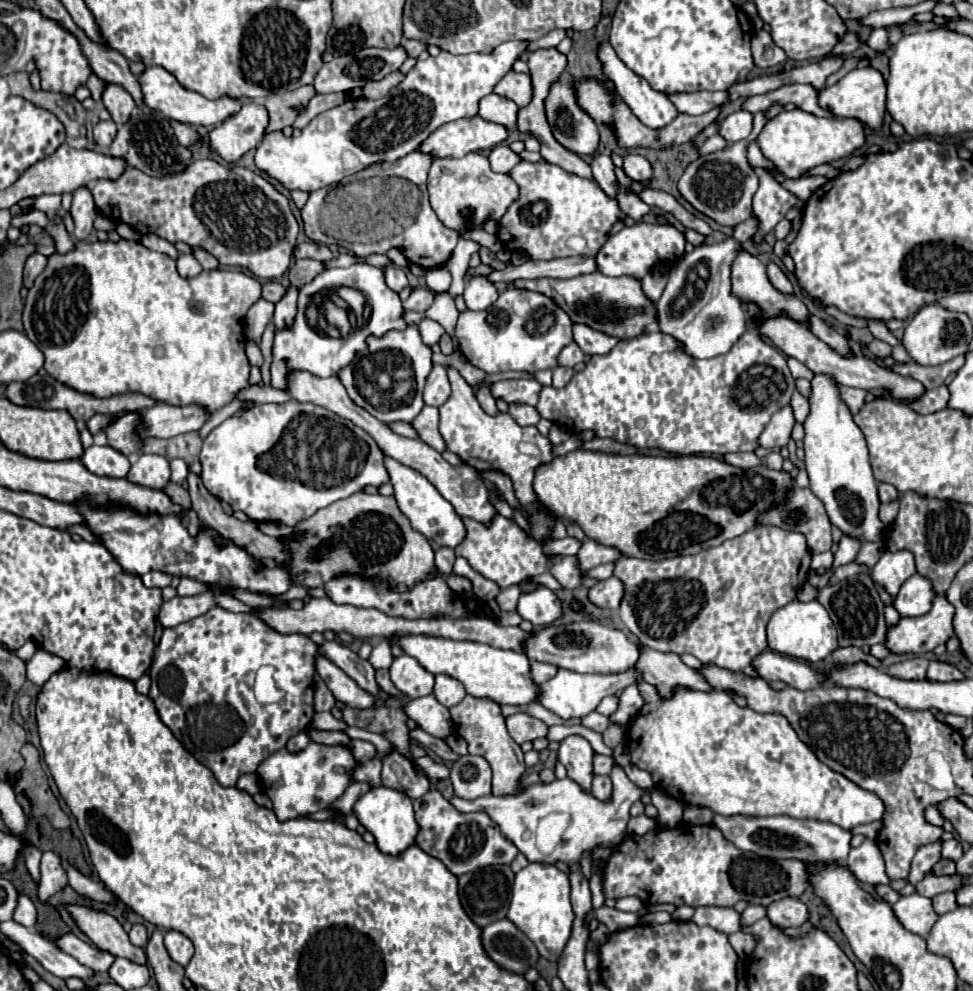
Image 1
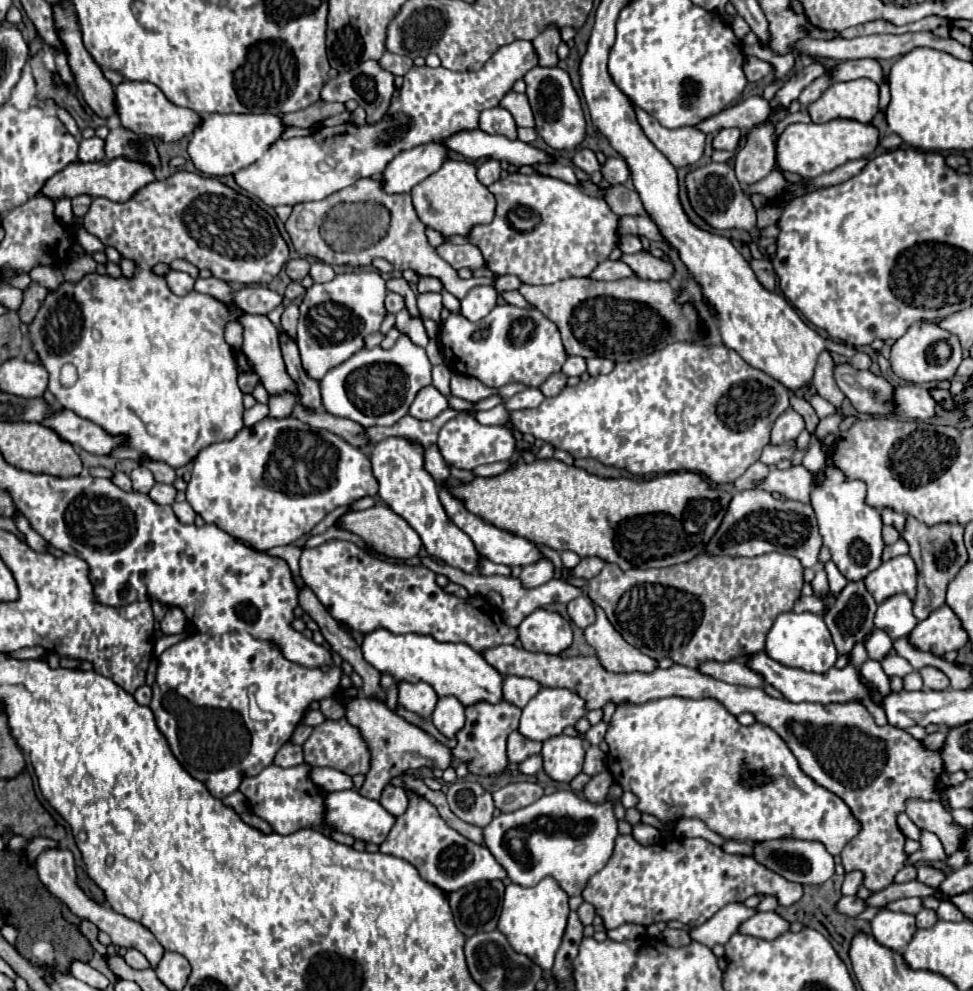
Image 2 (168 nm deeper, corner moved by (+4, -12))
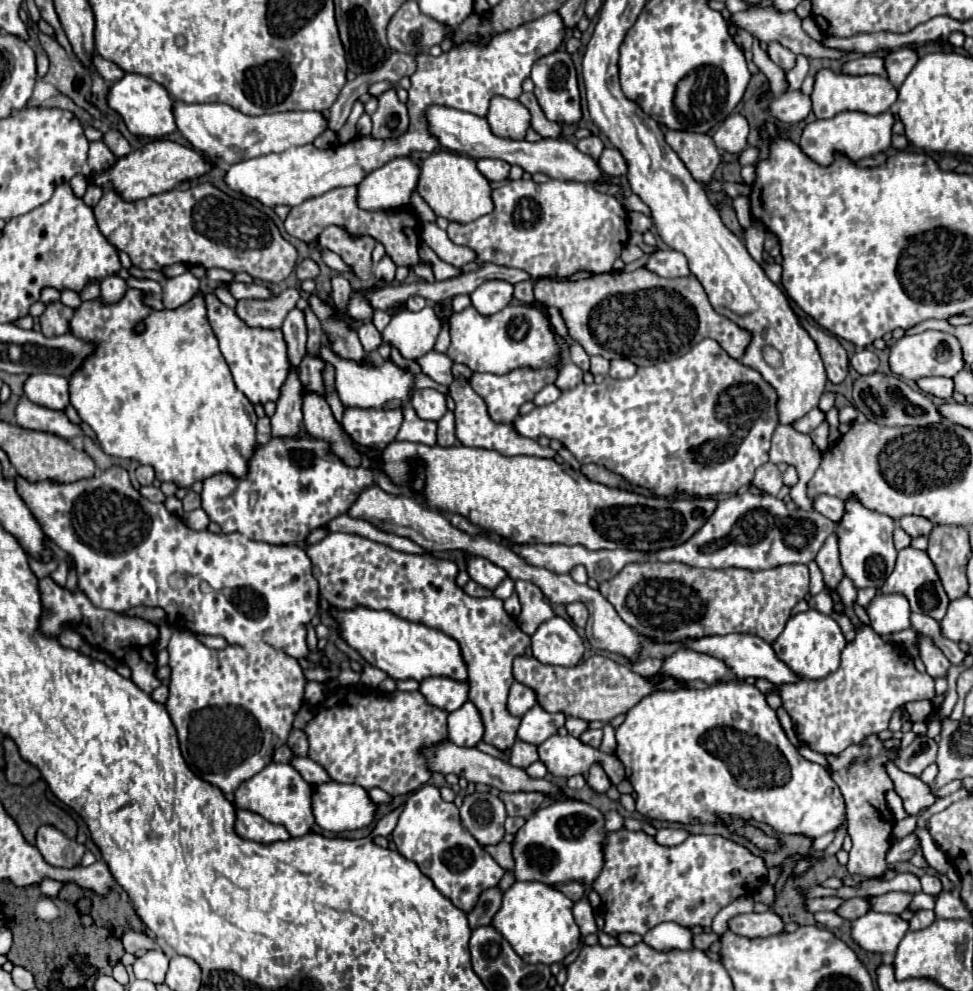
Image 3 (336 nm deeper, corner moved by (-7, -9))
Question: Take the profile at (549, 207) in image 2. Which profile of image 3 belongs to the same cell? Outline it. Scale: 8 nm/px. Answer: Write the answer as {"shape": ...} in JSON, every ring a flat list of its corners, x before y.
{"shape":[[512,180,492,192,494,212,482,216,470,224,448,226,448,236,454,244,468,246,476,252,478,264,492,262,508,268,524,270,536,278,568,278,580,270,600,274,612,272,614,260,620,256,624,244,628,242,628,214,624,206,608,194,598,192,592,184,582,182,566,182,566,180,548,180,544,184,536,184,532,180]]}

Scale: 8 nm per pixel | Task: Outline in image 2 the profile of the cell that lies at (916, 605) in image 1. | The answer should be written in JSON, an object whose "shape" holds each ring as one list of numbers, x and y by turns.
{"shape":[[895,595,883,601,875,613,875,629,883,629,893,641,899,637,907,637,917,619,913,615,913,603,907,595]]}

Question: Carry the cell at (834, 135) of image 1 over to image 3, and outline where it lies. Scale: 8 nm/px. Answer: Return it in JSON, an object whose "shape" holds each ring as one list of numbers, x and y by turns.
{"shape":[[840,112,830,120,814,120,806,124,800,136,802,152,820,166,830,166,830,154,842,154,852,162,858,162,866,156,874,156,890,148,892,138,892,112,884,112,878,116,870,116,864,112]]}

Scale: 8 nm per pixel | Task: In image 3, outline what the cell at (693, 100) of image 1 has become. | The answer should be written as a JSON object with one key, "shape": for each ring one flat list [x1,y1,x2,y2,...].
{"shape":[[788,92,768,104,768,112,784,124,796,124,810,114,810,96,802,92]]}

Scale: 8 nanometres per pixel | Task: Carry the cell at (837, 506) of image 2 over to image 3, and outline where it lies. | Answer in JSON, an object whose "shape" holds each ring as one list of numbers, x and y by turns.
{"shape":[[856,496,844,500,844,516,836,524,836,536,840,544,840,560,844,574,854,582,856,588,880,588,882,582,890,576,896,562,896,550,892,542,894,528,894,518,868,510]]}

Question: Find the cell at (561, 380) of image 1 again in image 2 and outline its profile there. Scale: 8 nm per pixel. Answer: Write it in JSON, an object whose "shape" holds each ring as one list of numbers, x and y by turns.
{"shape":[[553,373,547,381,543,381,539,385,539,391,545,395,545,397,555,397,561,393,561,389,567,385,567,375,565,373]]}

